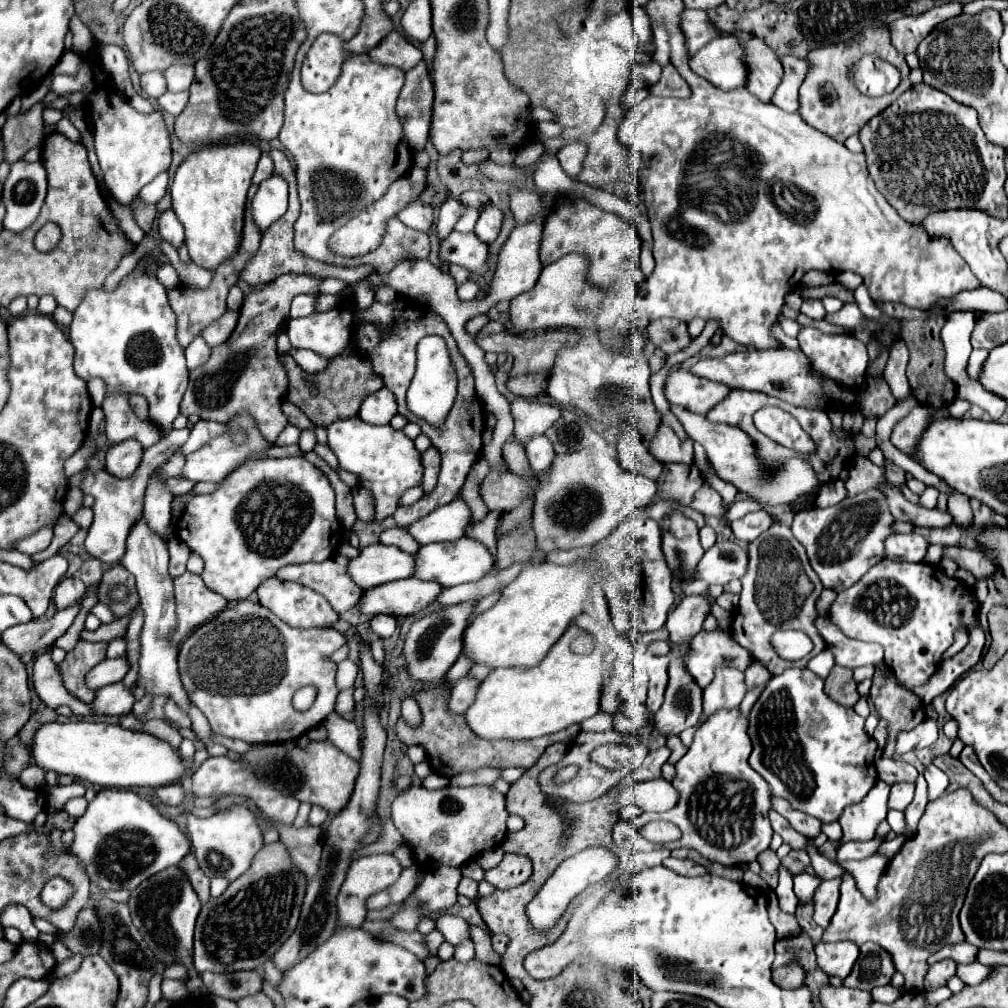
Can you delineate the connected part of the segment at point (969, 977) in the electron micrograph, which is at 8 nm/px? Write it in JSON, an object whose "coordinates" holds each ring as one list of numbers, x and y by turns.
{"coordinates":[[958,965,958,977,966,983,966,985,978,985,984,979,988,979,988,975,992,973,992,967,970,967,970,965]]}

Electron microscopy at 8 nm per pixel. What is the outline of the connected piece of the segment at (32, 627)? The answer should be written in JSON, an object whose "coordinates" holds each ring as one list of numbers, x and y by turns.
{"coordinates":[[76,601,74,605,56,611,56,615,52,619,32,619,28,623,22,625,14,625,10,629,6,629,2,633,2,641,16,651,16,655,22,655,26,651,38,651,40,647,46,649,50,647,60,635,66,633,66,629,72,625,74,617,80,611,80,601]]}

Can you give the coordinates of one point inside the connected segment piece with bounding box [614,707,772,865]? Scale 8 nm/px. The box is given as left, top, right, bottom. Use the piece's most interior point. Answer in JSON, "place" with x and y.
{"place":[715,813]}

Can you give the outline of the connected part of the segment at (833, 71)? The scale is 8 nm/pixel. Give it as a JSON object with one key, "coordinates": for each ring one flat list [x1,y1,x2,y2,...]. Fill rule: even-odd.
{"coordinates":[[880,27,880,29,864,29,864,33,852,37,850,41,846,43,840,43,840,45,826,45,826,47,818,47,814,51,810,51,808,55,810,63,812,63,812,69,806,77,806,81,802,83,800,87,800,97,798,97,798,103,800,103,800,117,814,129,818,129,820,133,826,133,828,137,844,143,850,135,858,133,866,121,870,121,876,113,882,113,888,103,892,103,900,93,904,93,908,87,910,87,910,81,908,81,908,65,904,61,904,55,902,53,896,53,896,49,892,47,892,43,888,41,888,29,886,27],[862,55,878,55,880,59,892,63,894,67,900,69,900,85,888,93,888,95,882,95,882,97,866,97,864,93,860,93,854,83,850,81,850,67,862,57]]}

